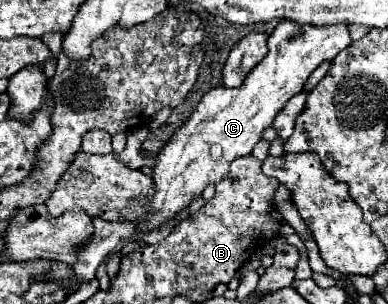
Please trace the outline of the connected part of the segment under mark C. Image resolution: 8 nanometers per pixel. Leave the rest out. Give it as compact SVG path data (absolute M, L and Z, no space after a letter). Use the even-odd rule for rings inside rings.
M280 21L278 27L274 29L274 33L268 37L268 55L248 73L246 81L242 83L242 87L230 89L230 87L216 87L210 89L202 101L198 103L196 111L190 115L190 119L178 127L178 131L168 139L168 143L158 151L158 155L154 157L156 165L152 167L152 181L154 181L154 195L148 199L146 211L134 219L134 221L106 221L100 215L92 219L94 225L94 233L92 237L76 247L76 263L70 265L76 285L84 285L90 283L96 277L96 269L100 267L100 263L114 251L114 247L122 241L122 239L134 239L140 233L148 233L158 229L162 223L168 223L170 219L174 219L174 215L182 209L186 209L194 199L198 199L202 195L202 191L208 185L218 185L222 179L226 179L226 175L230 173L230 163L238 157L246 157L252 153L254 145L262 139L264 129L268 129L278 111L282 111L282 107L286 105L286 101L296 95L298 91L304 89L310 73L326 59L334 59L342 49L346 49L350 45L350 35L348 35L348 25L332 25L332 27L312 27L312 25L298 25L294 21Z

